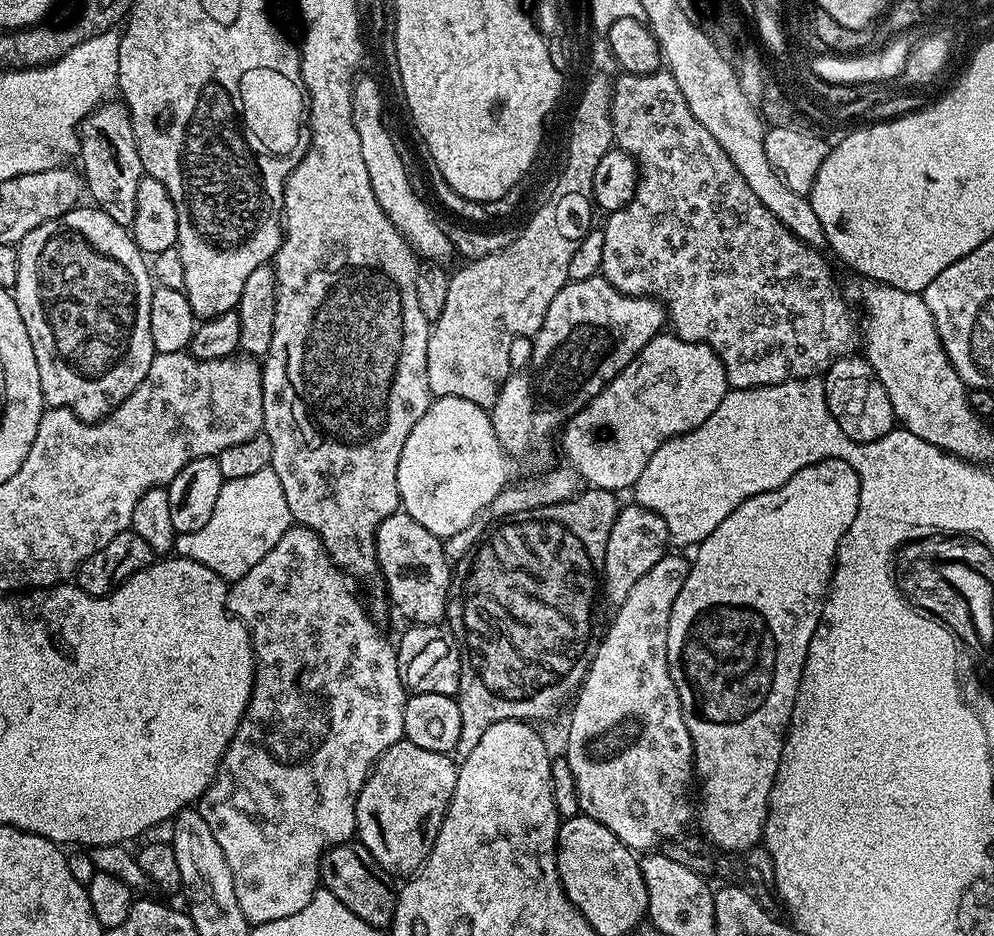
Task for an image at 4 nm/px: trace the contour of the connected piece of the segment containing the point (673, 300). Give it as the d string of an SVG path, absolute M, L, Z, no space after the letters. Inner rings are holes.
M667 70L651 72L650 74L620 74L617 75L616 85L610 88L612 102L612 139L615 147L621 152L630 154L636 162L638 169L638 183L636 193L632 201L625 208L619 208L607 217L608 220L602 225L604 241L602 242L602 266L600 272L622 294L627 296L650 296L660 301L664 306L667 323L672 324L671 331L678 338L695 344L705 344L718 354L722 366L726 370L729 389L734 388L757 388L763 384L777 384L783 380L793 378L816 378L827 372L835 360L844 356L853 355L858 348L858 320L852 317L840 288L836 285L836 276L832 268L820 257L817 249L811 248L806 242L802 242L762 202L758 202L754 190L746 186L746 178L738 174L734 162L714 142L714 134L694 118L686 98L682 98L682 90L678 90L678 82L674 82L672 73Z

